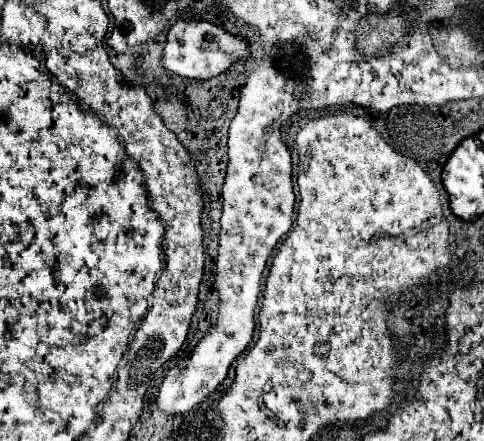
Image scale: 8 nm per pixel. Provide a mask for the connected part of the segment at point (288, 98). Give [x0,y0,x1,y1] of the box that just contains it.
[156,65,303,415]

